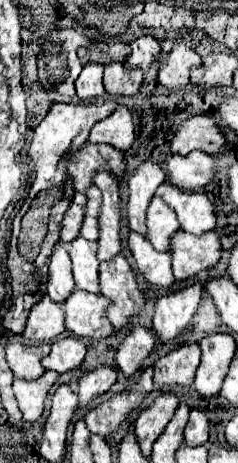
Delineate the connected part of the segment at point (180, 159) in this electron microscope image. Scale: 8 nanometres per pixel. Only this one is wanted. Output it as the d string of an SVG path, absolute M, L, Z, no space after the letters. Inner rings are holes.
M191 152L187 156L165 154L163 172L167 176L165 182L177 186L179 190L199 190L215 176L213 156L203 152Z

